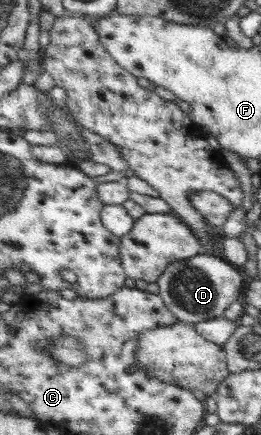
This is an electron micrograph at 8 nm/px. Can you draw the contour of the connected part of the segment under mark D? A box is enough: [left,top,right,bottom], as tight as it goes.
[158,254,244,324]

